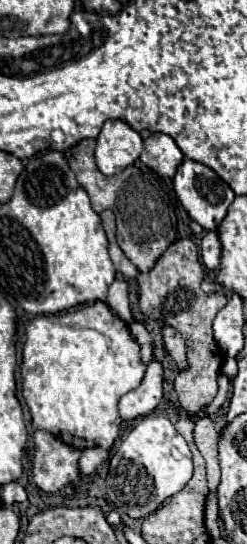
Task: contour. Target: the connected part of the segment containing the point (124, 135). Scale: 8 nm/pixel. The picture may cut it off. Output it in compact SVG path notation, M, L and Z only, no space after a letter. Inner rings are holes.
M107 121L97 137L95 163L103 175L117 175L133 165L143 151L143 139L125 121Z

